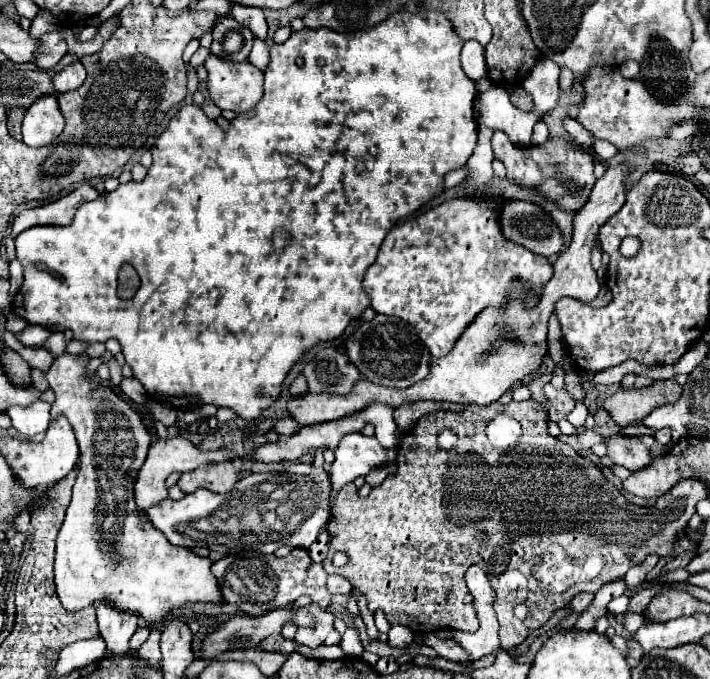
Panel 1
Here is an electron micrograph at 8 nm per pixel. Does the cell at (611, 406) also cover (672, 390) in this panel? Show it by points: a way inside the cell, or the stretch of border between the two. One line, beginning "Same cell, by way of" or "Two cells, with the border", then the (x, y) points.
Same cell, by way of (641, 406)

